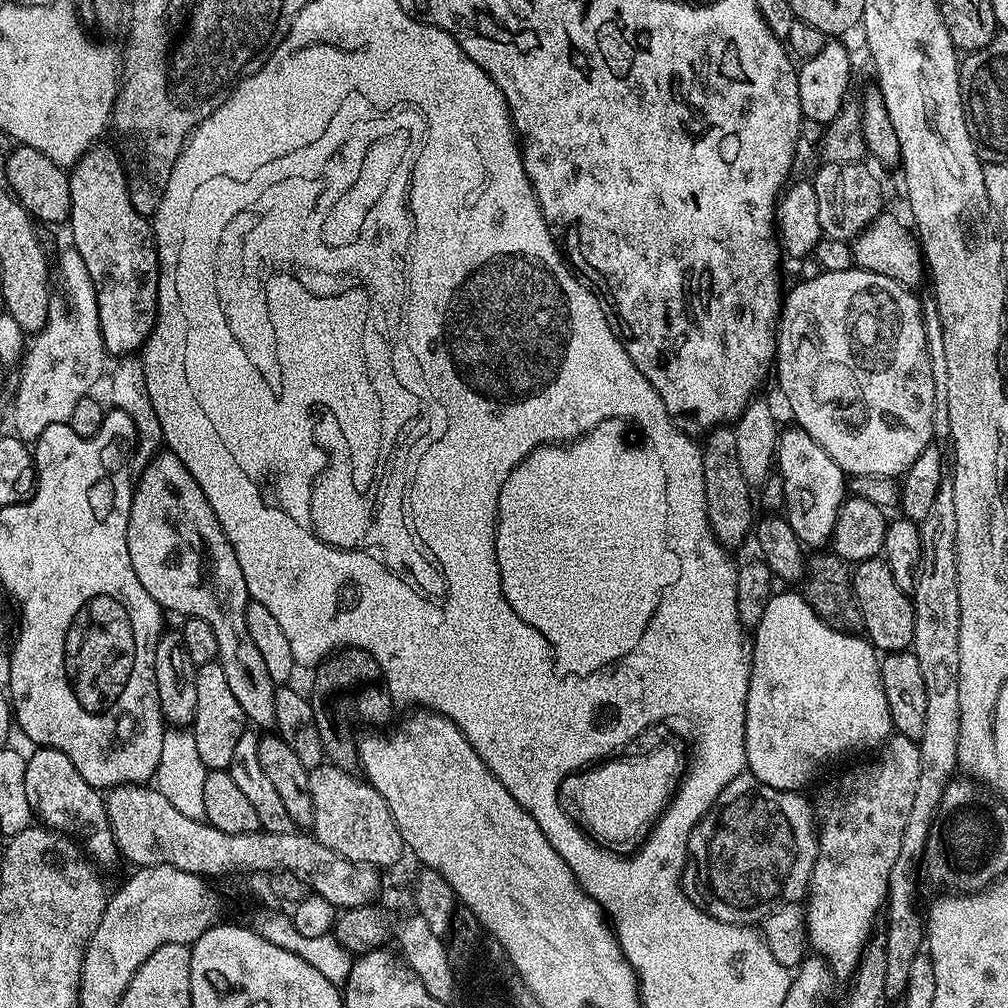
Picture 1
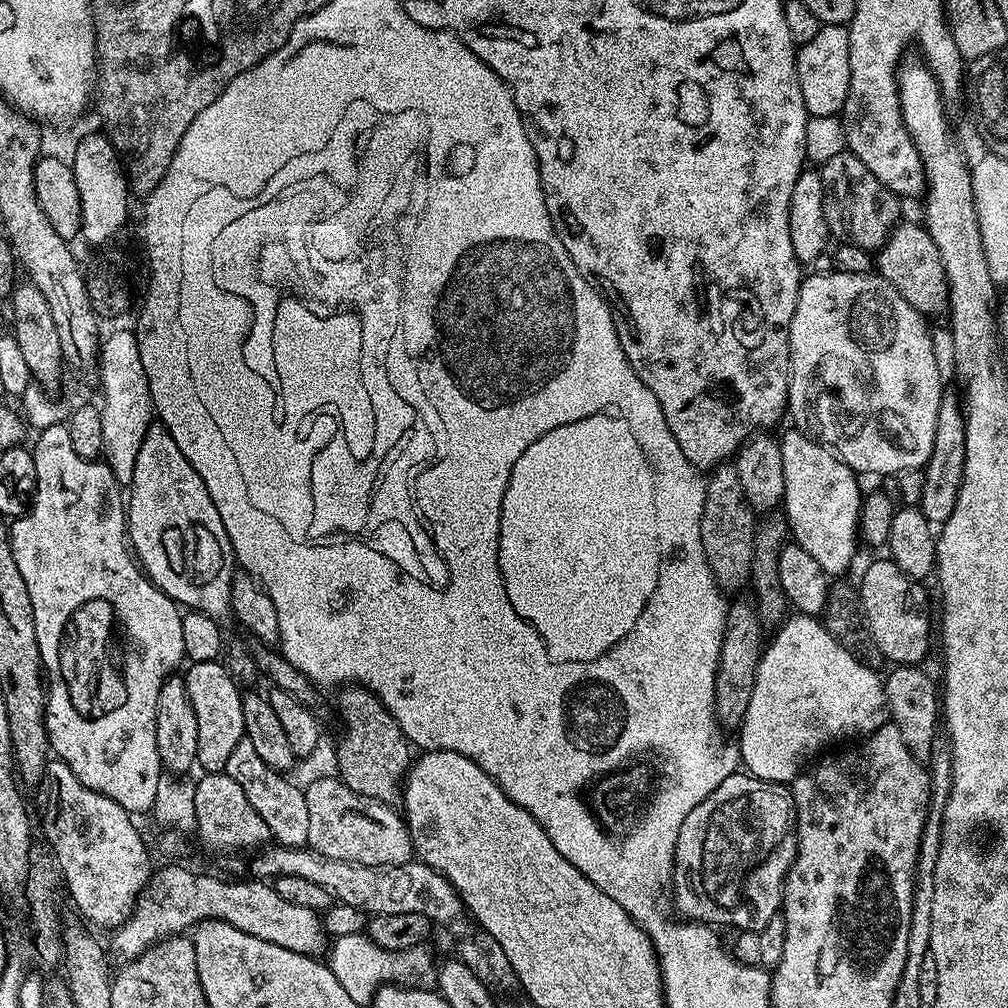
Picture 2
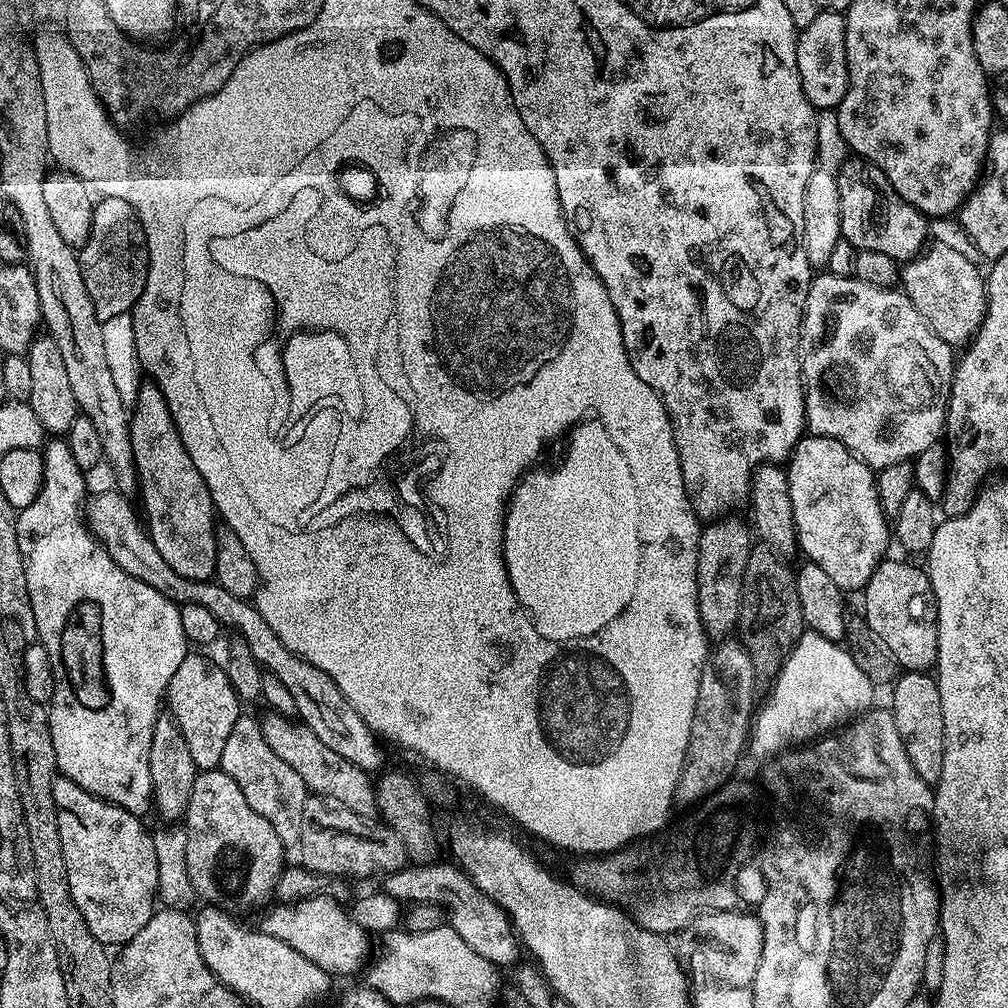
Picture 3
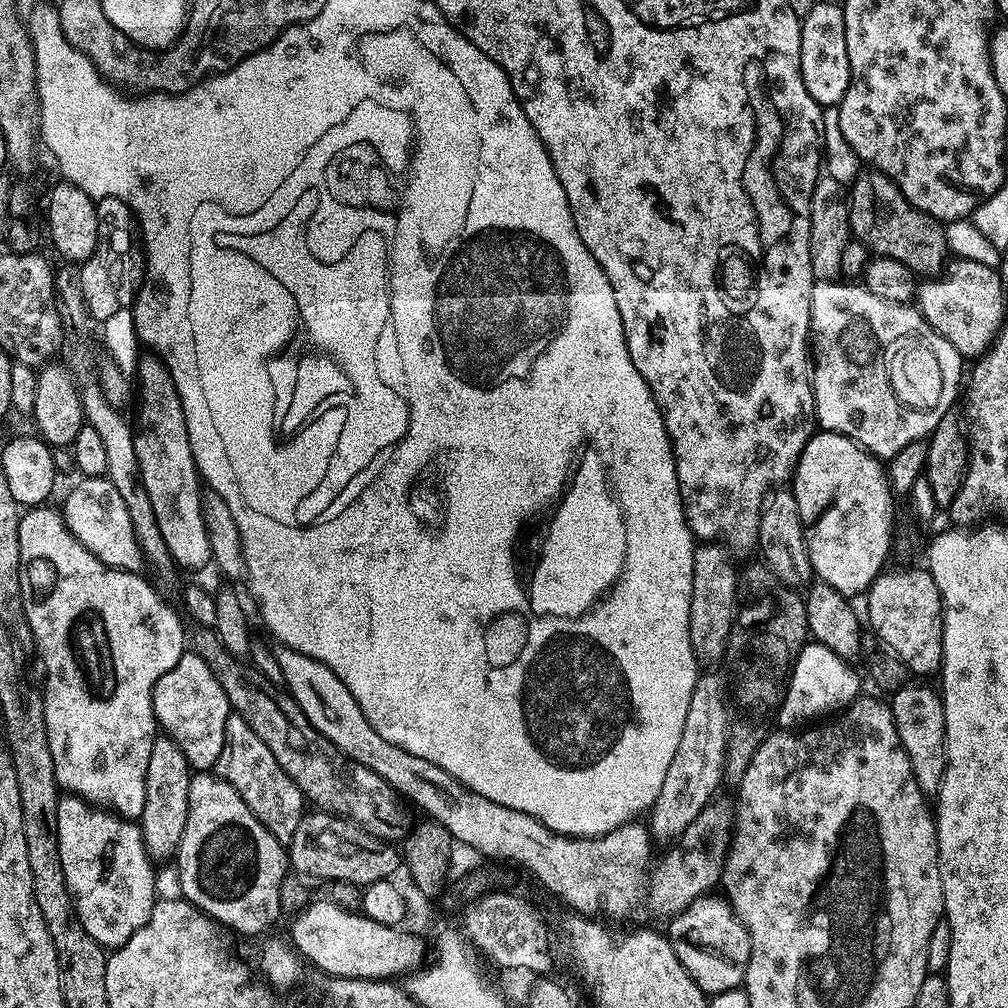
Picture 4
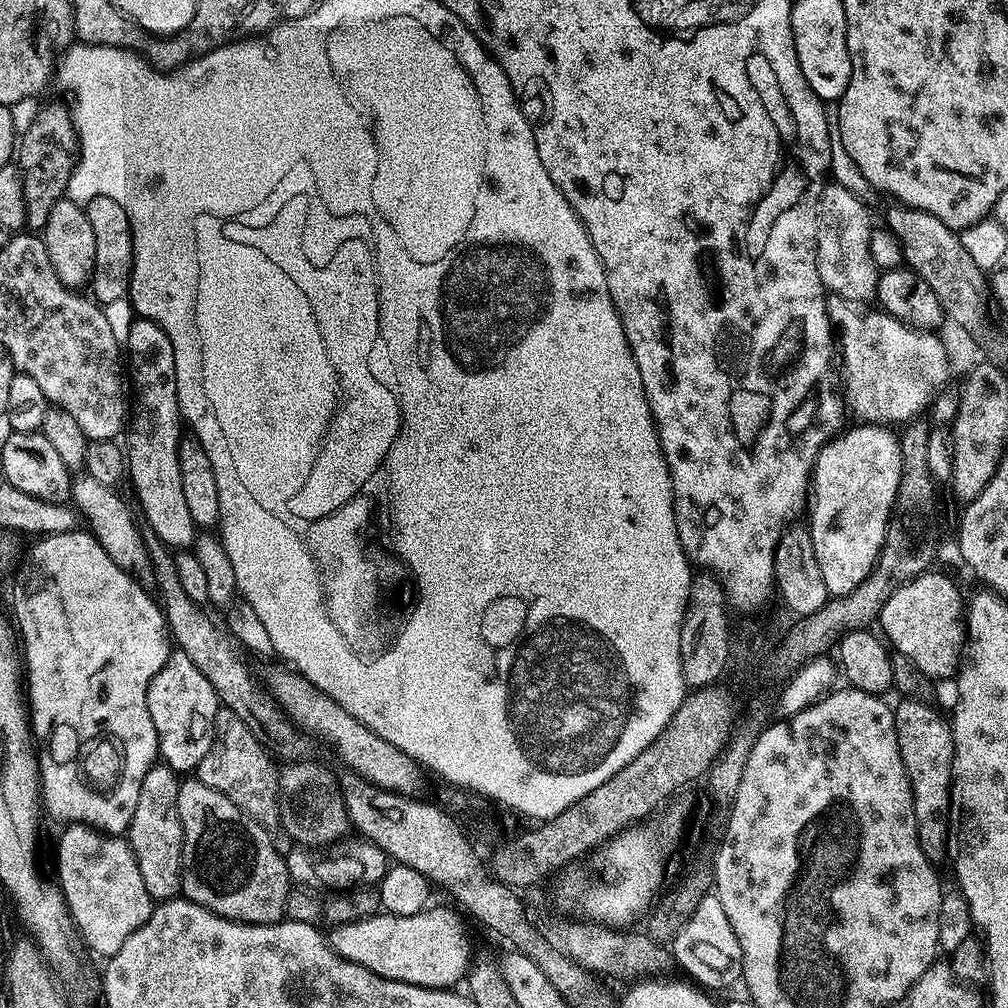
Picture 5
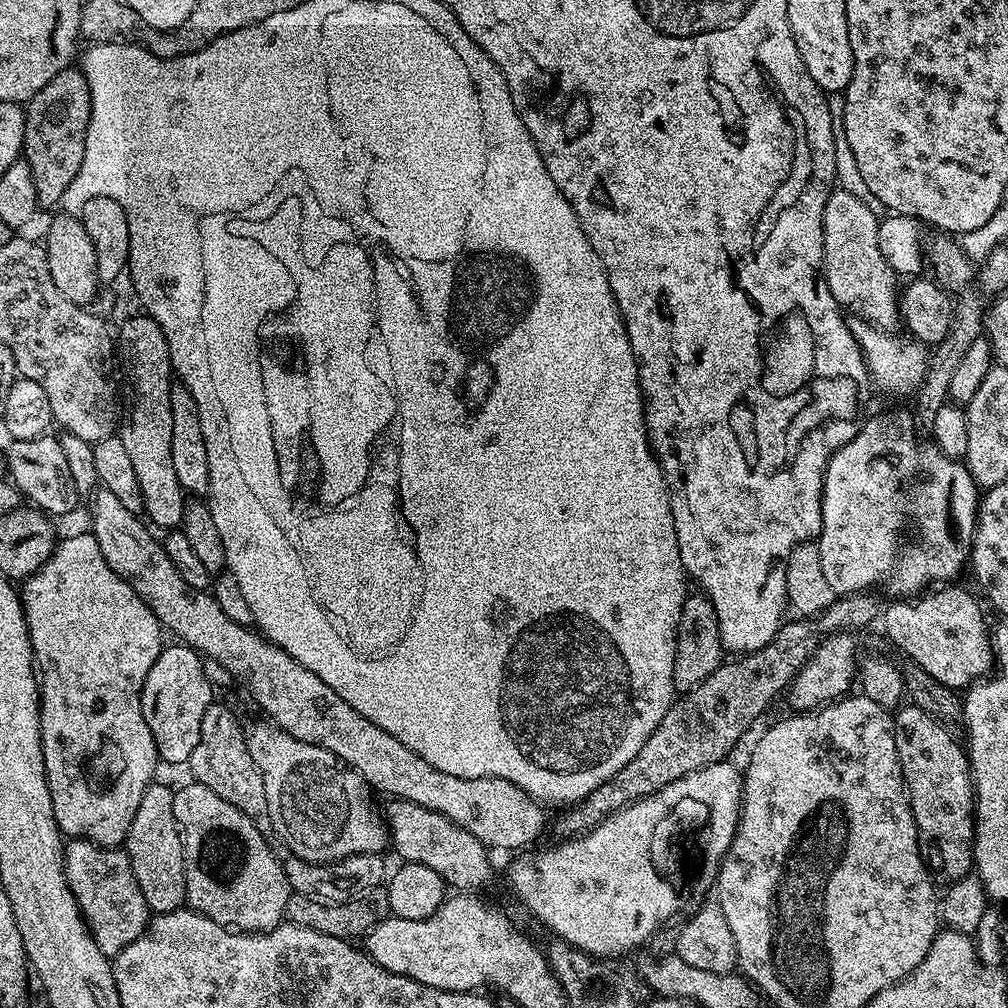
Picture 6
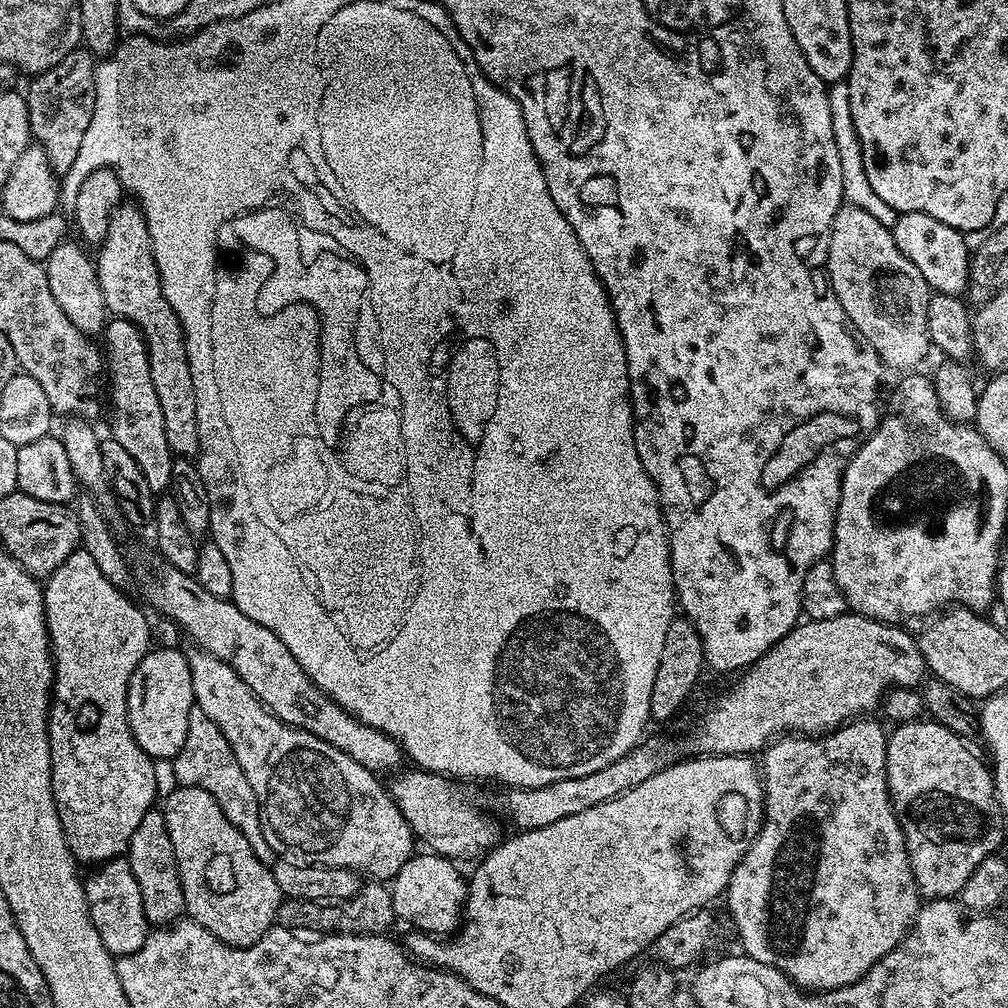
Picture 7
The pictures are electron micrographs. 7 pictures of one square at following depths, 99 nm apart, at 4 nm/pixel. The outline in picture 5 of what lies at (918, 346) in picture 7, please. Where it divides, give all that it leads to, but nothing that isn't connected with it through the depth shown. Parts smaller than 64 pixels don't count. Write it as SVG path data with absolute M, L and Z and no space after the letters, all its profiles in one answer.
M835 182L825 183L820 195L820 205L816 215L816 265L825 289L831 295L841 296L847 300L868 302L876 295L876 278L878 269L870 258L870 238L874 231L872 220L868 217L868 208L863 199L855 196Z

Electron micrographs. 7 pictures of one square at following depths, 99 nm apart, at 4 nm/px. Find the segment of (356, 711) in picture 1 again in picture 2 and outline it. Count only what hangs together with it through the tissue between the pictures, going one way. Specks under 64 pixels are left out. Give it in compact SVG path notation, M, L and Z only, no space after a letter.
M344 686L336 696L336 708L344 719L344 737L336 744L336 768L339 779L343 780L350 790L362 794L371 800L383 804L399 805L402 800L402 777L407 773L413 759L413 745L406 738L402 726L394 722L390 710L382 706L382 702L363 686Z

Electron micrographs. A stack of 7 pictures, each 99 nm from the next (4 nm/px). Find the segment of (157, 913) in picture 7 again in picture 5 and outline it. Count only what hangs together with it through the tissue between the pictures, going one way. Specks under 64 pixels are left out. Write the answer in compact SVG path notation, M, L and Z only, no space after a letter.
M163 762L153 764L151 770L149 770L146 774L146 778L142 778L142 790L138 794L138 806L134 809L134 818L130 822L130 826L128 827L128 831L126 833L128 844L132 848L133 854L136 855L138 870L142 870L142 882L146 882L146 890L154 902L177 899L182 892L180 883L182 882L182 866L184 865L184 827L182 826L182 818L178 814L178 790L180 789L180 781L181 777L178 773L172 768L169 768L167 764Z

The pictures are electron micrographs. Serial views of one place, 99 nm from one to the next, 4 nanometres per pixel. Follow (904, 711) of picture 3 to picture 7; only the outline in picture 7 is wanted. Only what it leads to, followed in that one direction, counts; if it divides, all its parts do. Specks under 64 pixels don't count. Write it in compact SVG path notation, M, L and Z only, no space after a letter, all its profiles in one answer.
M931 718L911 720L895 725L888 732L886 750L886 782L898 826L904 835L910 870L921 897L928 900L947 900L959 897L966 878L974 874L978 862L993 855L1004 840L1005 821L996 801L996 787L989 765L968 749L969 741L946 730L946 726Z

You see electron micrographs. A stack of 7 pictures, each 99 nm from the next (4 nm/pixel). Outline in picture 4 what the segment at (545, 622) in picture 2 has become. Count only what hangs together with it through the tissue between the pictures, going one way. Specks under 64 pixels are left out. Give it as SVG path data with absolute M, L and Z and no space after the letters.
M592 456L582 460L575 465L574 479L567 491L563 493L562 499L555 509L555 512L557 511L556 517L553 518L552 525L548 528L544 549L541 547L538 552L534 582L530 582L532 608L537 614L550 616L585 615L593 607L591 604L607 587L609 589L619 579L620 573L623 573L624 570L624 562L628 554L624 513L617 497L615 495L612 497L608 493L608 484L604 481L603 466Z

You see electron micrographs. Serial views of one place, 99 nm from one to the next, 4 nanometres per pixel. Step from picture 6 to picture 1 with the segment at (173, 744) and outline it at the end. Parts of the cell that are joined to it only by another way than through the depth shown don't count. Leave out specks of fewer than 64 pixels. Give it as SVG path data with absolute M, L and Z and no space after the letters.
M218 662L199 665L196 669L198 678L198 710L196 719L190 725L190 731L196 738L198 755L209 770L227 769L230 758L234 758L234 746L246 730L246 721L242 706L234 699L230 685L226 682L226 670Z

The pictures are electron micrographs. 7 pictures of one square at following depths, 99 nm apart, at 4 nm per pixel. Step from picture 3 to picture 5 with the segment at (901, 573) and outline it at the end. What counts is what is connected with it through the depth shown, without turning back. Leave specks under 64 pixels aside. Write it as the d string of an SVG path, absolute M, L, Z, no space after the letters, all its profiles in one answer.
M926 571L906 582L902 590L894 590L878 617L883 639L896 647L899 655L910 658L932 682L957 675L966 646L965 599L960 598L960 588L950 577L936 571Z

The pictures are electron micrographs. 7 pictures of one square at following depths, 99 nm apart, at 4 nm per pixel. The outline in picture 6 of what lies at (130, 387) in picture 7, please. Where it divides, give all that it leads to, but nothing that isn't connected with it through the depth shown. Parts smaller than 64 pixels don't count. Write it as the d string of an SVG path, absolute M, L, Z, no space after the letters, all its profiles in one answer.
M147 314L139 315L129 315L119 325L118 352L128 359L128 372L132 375L132 409L128 417L123 417L118 435L122 446L126 446L130 454L138 486L142 486L143 515L157 529L176 530L184 523L186 493L178 482L170 455L170 438L174 434L174 421L170 418L170 394L174 387L172 355L166 334L162 334L162 326L158 326L158 322Z

